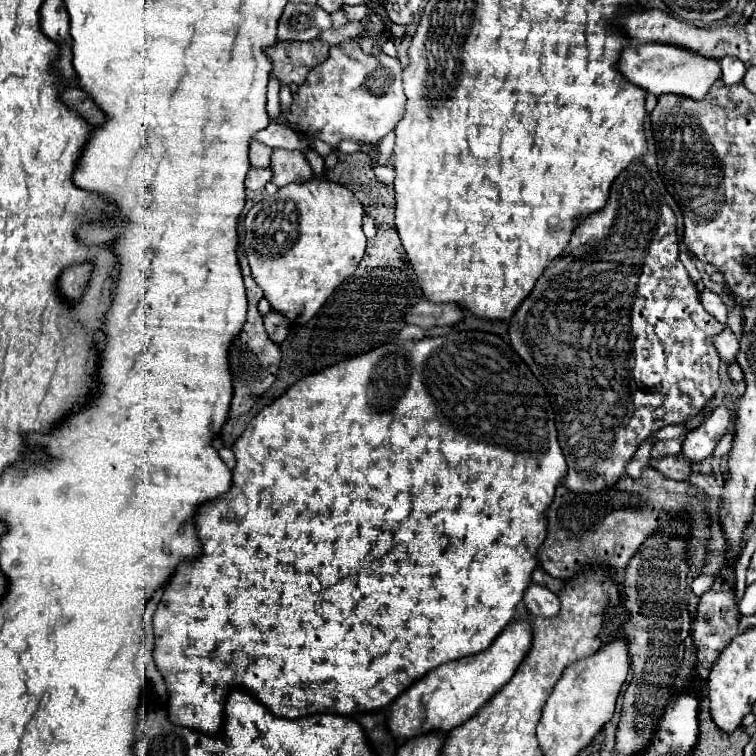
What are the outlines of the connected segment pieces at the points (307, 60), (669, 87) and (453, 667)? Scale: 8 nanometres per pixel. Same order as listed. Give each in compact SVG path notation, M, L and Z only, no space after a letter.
M321 39L315 41L279 41L267 49L273 61L273 73L283 85L301 85L309 69L325 61L329 55L329 45Z
M635 45L625 47L617 61L617 69L623 77L645 89L647 93L675 93L691 99L703 99L713 81L721 77L719 61L705 61L705 57L697 57L697 53L685 53L685 49L673 49L673 45Z
M527 619L517 621L507 625L507 629L493 641L493 645L473 657L465 657L461 661L451 661L449 665L441 665L433 671L429 671L425 677L421 677L421 681L413 683L405 693L401 693L401 697L397 697L389 711L387 711L387 727L389 733L393 737L405 737L405 739L413 739L419 735L427 735L427 733L449 733L451 729L459 727L461 723L465 723L465 719L473 717L473 713L477 713L477 707L483 705L485 701L489 701L489 697L493 693L497 693L497 689L501 689L515 673L515 667L523 661L525 653L529 651L531 645L531 625Z

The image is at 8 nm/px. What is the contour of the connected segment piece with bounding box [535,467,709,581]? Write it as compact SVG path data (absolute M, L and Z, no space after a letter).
M647 467L637 481L623 475L613 487L601 493L573 493L565 487L565 483L561 483L545 513L547 537L535 557L551 577L563 581L585 565L605 565L613 571L623 571L637 551L637 545L641 545L641 541L645 541L645 537L649 537L661 521L665 521L665 513L669 513L669 509L683 507L693 509L693 541L689 541L689 561L693 561L693 569L699 571L707 563L707 499L695 487L683 481L667 479L651 467Z

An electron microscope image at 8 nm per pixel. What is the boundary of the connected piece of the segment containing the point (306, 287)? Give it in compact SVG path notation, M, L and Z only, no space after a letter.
M317 177L301 185L281 187L273 197L267 195L247 213L243 237L245 255L249 259L253 279L263 289L263 295L271 303L273 311L299 325L305 325L309 319L315 317L329 295L355 273L355 267L365 255L365 235L361 229L361 219L361 201L357 201L357 197L353 197L349 189Z

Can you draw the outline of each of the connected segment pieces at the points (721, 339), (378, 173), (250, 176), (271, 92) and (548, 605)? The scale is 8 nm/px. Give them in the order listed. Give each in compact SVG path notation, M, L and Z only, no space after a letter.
M725 327L717 337L713 337L711 343L717 347L719 355L727 363L733 363L735 361L735 355L737 355L737 349L739 349L739 339L733 335L733 331L729 327Z
M373 165L373 173L375 173L375 177L379 179L379 181L385 181L385 183L393 183L393 167L391 165L385 165L385 167L381 167L381 165Z
M251 167L249 173L247 173L247 179L245 179L245 187L251 189L251 191L263 189L263 187L271 181L271 177L273 177L271 169L257 169L257 167Z
M271 73L269 83L268 83L266 108L267 108L267 112L270 116L270 118L272 118L272 120L274 120L274 121L281 111L280 110L279 91L280 91L280 82Z
M531 583L527 587L523 603L525 603L527 611L537 617L555 617L561 607L555 593L551 593L547 587L541 587L535 583Z

